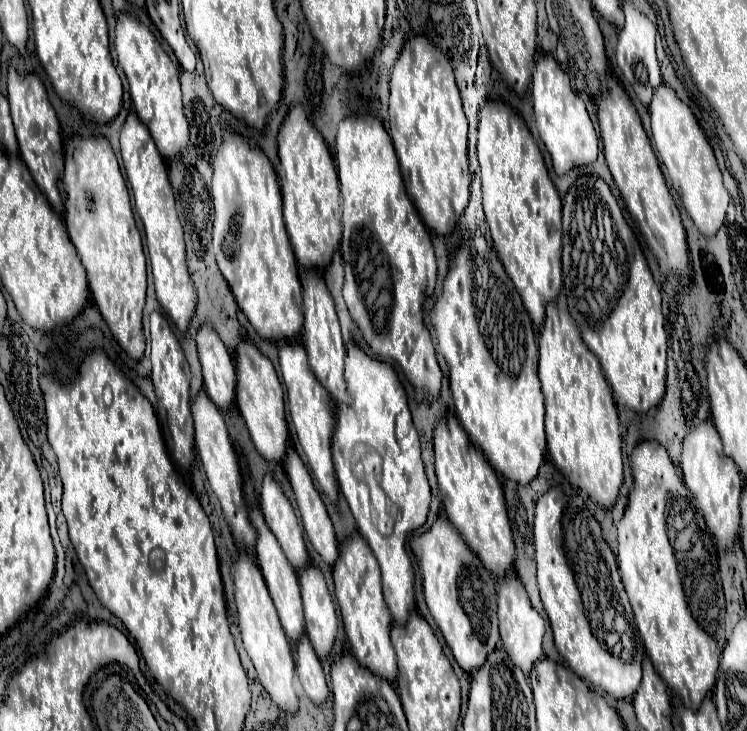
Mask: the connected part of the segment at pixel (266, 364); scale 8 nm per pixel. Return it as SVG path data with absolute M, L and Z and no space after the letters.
M242 341L236 349L236 373L238 373L238 387L236 387L236 405L240 415L246 421L254 447L266 461L284 463L286 449L290 443L288 425L284 417L284 393L280 379L266 355L262 355L250 341Z

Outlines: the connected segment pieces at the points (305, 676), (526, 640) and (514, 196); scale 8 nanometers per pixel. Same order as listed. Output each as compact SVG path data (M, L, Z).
M306 635L296 643L296 673L310 701L314 701L314 705L318 707L324 707L328 701L328 687L322 673L322 665L316 653L312 651L312 645Z
M516 573L508 575L508 579L498 579L498 621L500 621L500 639L504 651L508 653L512 663L516 663L516 667L520 667L528 677L534 671L536 661L544 655L542 653L544 619L532 609L526 589L522 581L516 577Z
M486 103L478 123L478 163L482 175L484 215L494 249L512 279L534 325L546 317L546 305L562 289L562 201L524 119L502 103Z

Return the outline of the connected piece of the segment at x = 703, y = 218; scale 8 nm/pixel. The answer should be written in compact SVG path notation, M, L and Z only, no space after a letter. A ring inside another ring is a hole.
M660 85L654 91L654 97L648 109L650 109L650 121L652 121L652 141L668 171L672 187L676 189L684 209L688 211L690 219L700 229L700 233L706 237L716 235L716 231L724 223L730 195L722 183L722 173L718 169L714 151L704 131L700 129L690 107L682 103L676 97L676 93L666 85Z

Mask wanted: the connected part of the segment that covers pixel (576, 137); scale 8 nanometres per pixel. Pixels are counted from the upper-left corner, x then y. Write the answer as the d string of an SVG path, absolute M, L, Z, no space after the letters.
M540 55L536 59L536 69L532 71L534 117L538 133L552 157L552 165L558 175L566 175L570 169L580 165L590 165L598 157L598 137L588 117L586 105L570 87L568 75L556 65L552 55Z

